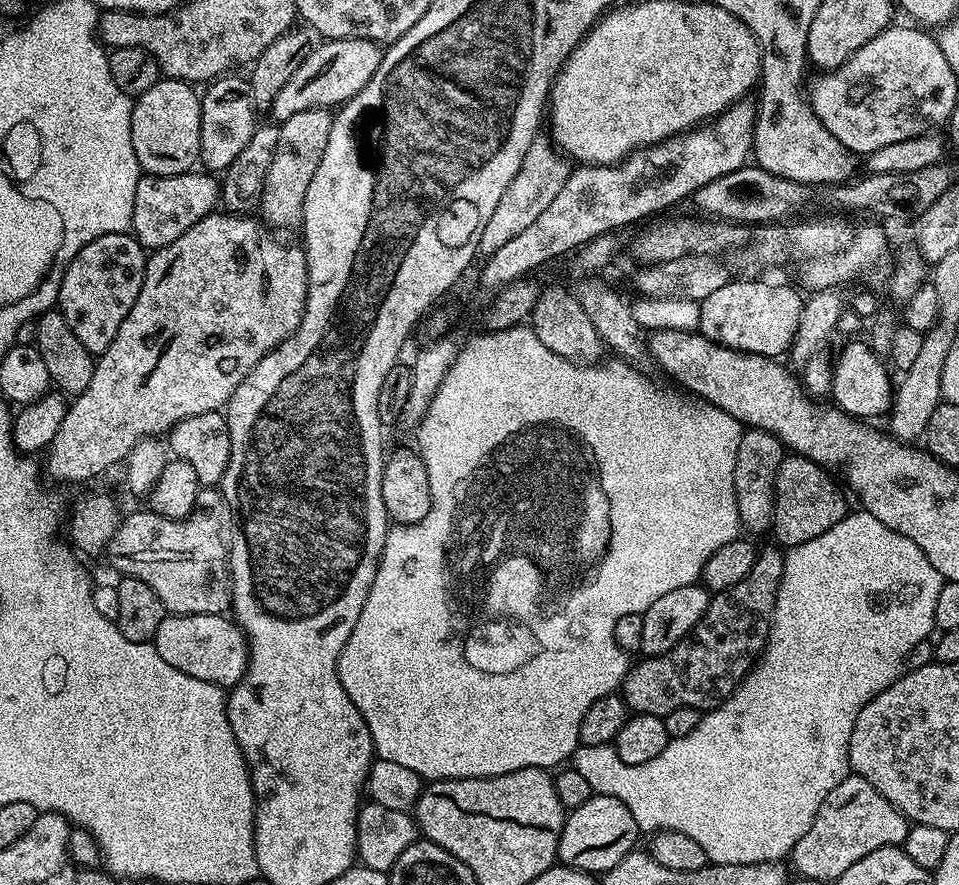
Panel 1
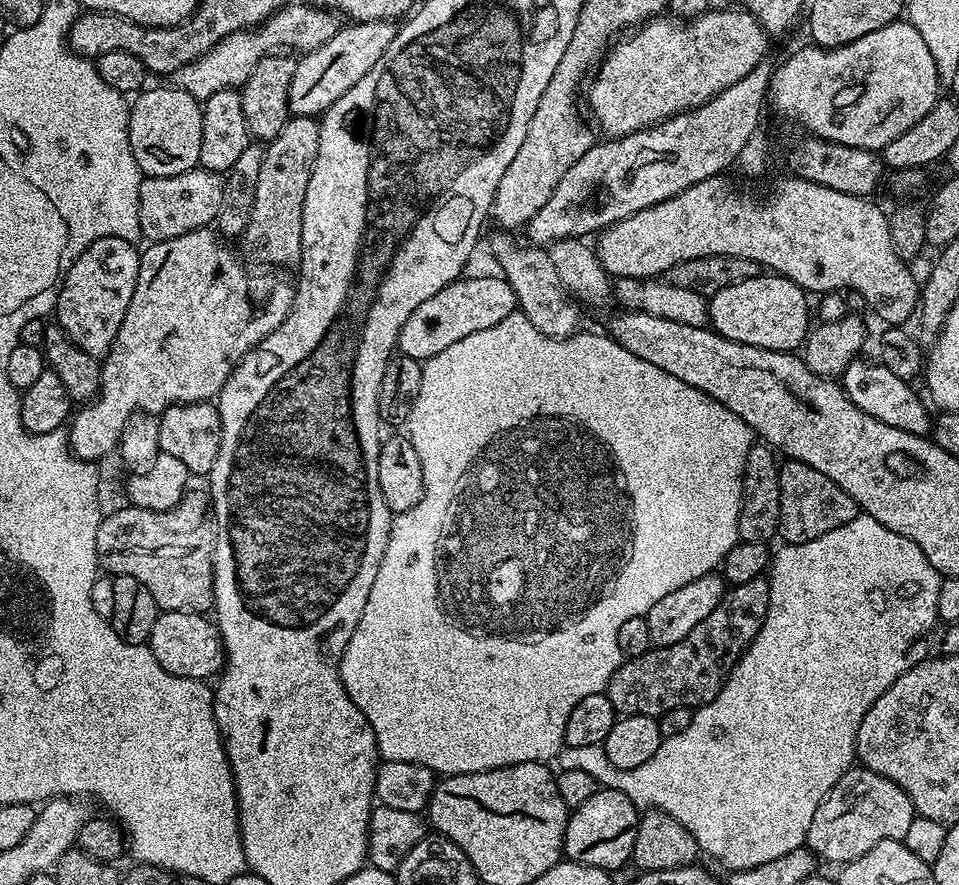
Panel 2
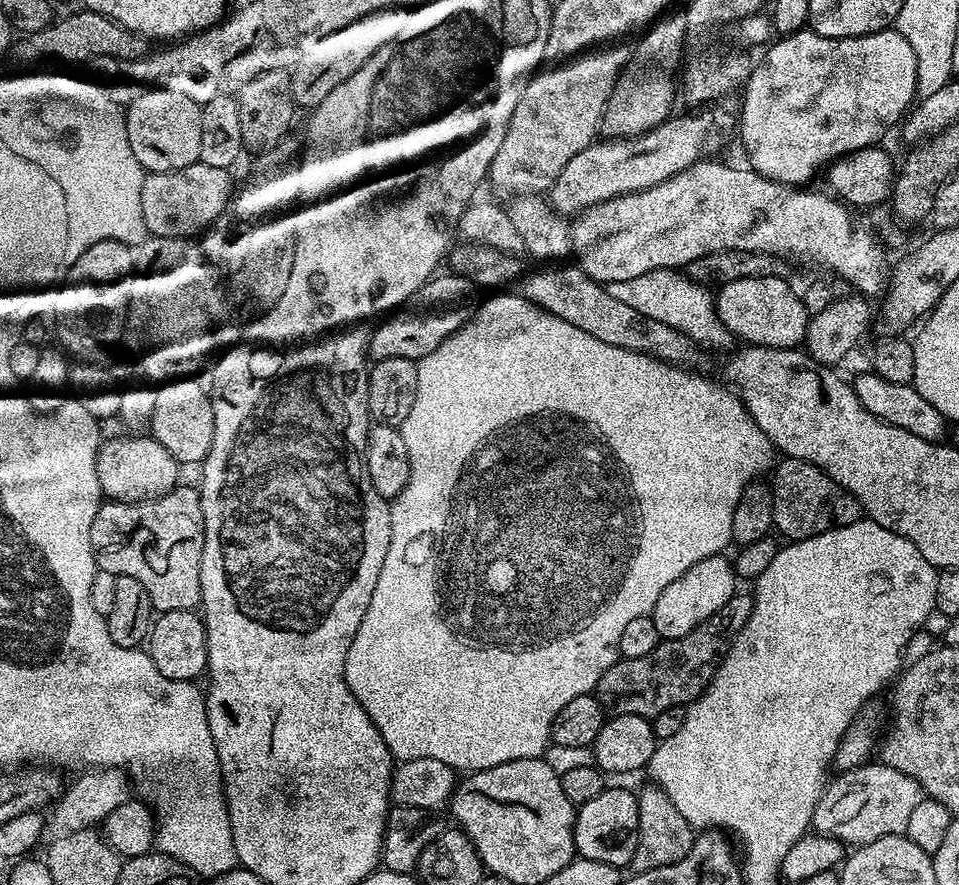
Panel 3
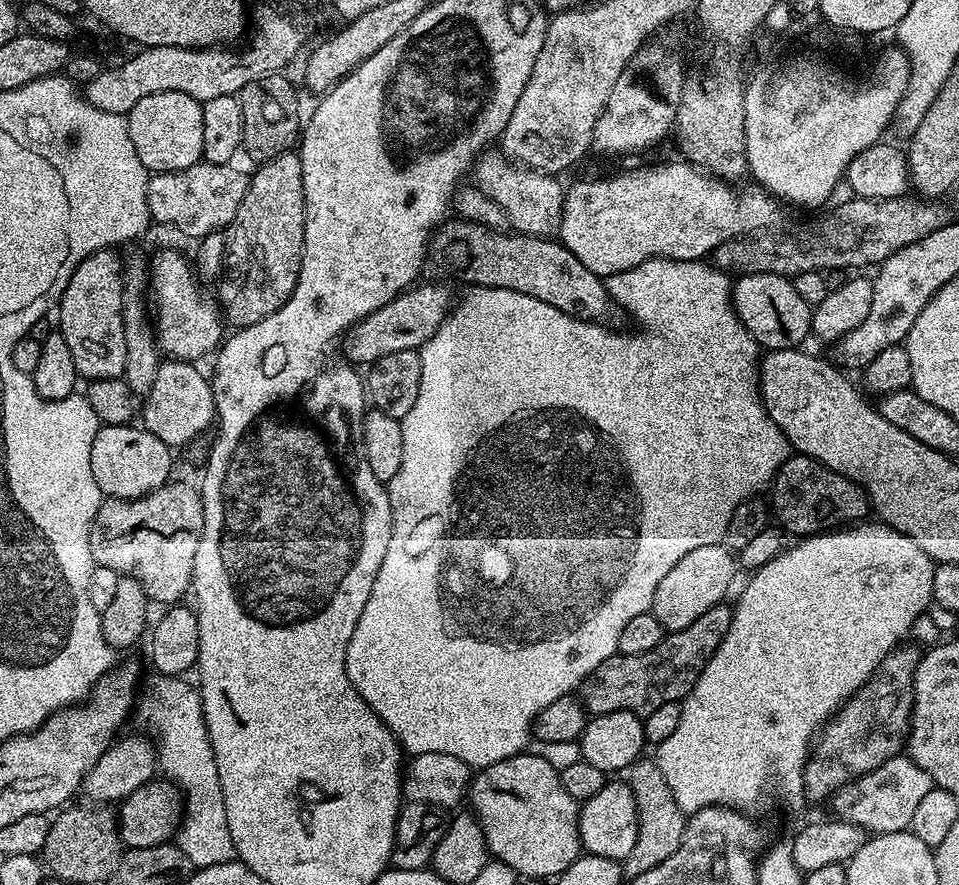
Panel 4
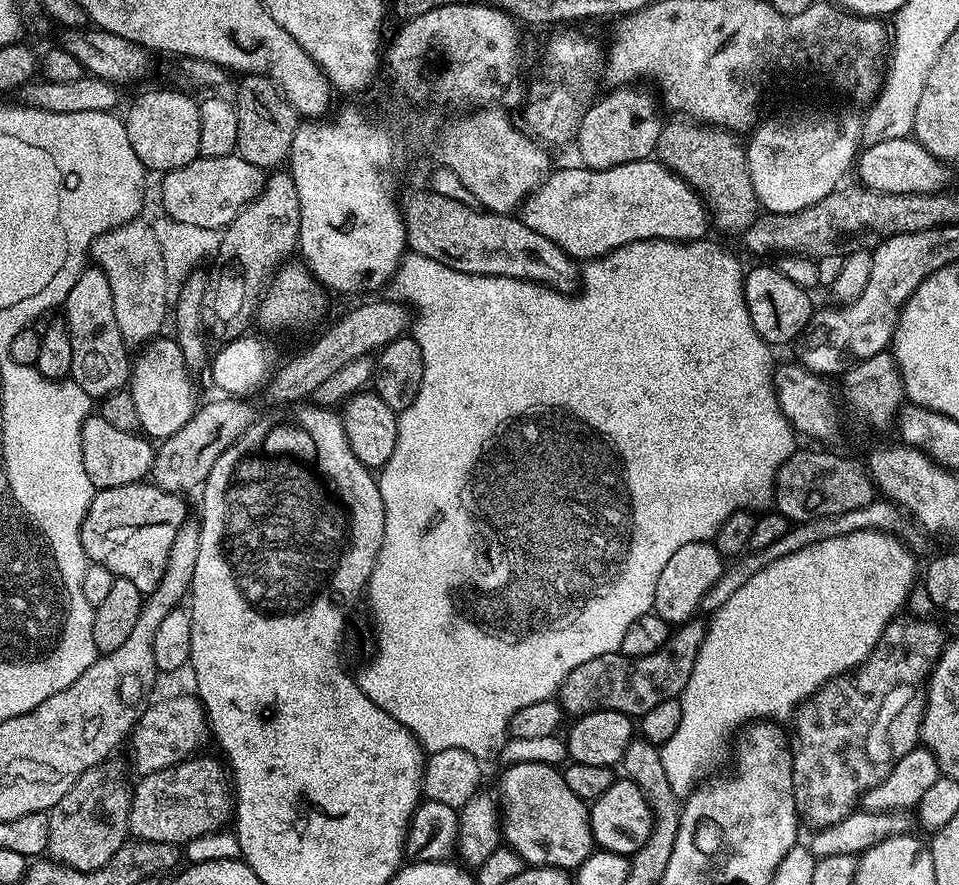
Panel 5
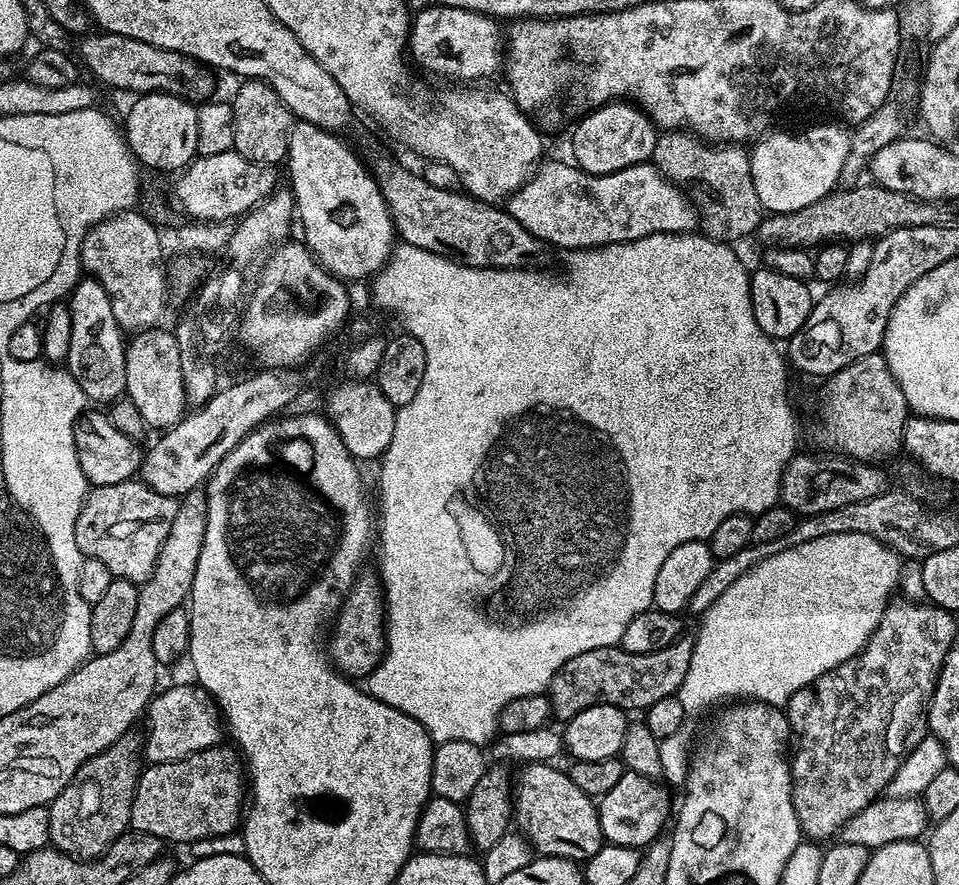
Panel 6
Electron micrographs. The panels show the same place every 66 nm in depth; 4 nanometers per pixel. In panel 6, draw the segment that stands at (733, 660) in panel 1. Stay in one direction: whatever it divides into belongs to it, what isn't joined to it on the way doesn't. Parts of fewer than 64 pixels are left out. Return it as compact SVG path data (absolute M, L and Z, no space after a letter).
M681 638L670 646L666 646L657 652L650 654L630 654L624 648L613 646L611 648L595 648L588 650L586 654L578 654L564 664L564 667L556 673L556 676L548 684L546 695L555 719L560 722L567 722L574 718L574 714L582 714L582 710L590 710L590 706L605 704L606 706L618 706L629 714L643 713L654 702L658 702L667 696L675 696L680 691L682 682L686 676L686 670L690 668L692 657L692 640Z

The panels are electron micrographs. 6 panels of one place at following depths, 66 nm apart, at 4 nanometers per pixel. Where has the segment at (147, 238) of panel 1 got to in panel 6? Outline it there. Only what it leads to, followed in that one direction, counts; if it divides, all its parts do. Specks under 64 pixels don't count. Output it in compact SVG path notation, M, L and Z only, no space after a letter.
M235 152L197 156L175 177L177 209L196 222L232 222L262 203L278 187L275 167L255 164Z

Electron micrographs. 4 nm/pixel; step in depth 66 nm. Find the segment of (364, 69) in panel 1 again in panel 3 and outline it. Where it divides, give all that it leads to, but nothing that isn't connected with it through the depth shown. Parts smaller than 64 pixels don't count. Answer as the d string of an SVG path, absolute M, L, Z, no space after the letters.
M403 6L394 8L383 8L377 12L366 14L350 26L342 26L342 30L334 30L334 34L329 34L327 38L322 38L314 47L302 57L302 62L298 62L292 73L292 96L301 109L311 110L317 104L321 104L354 70L358 70L366 63L386 42L394 42L395 36L406 27L406 18L409 9Z

